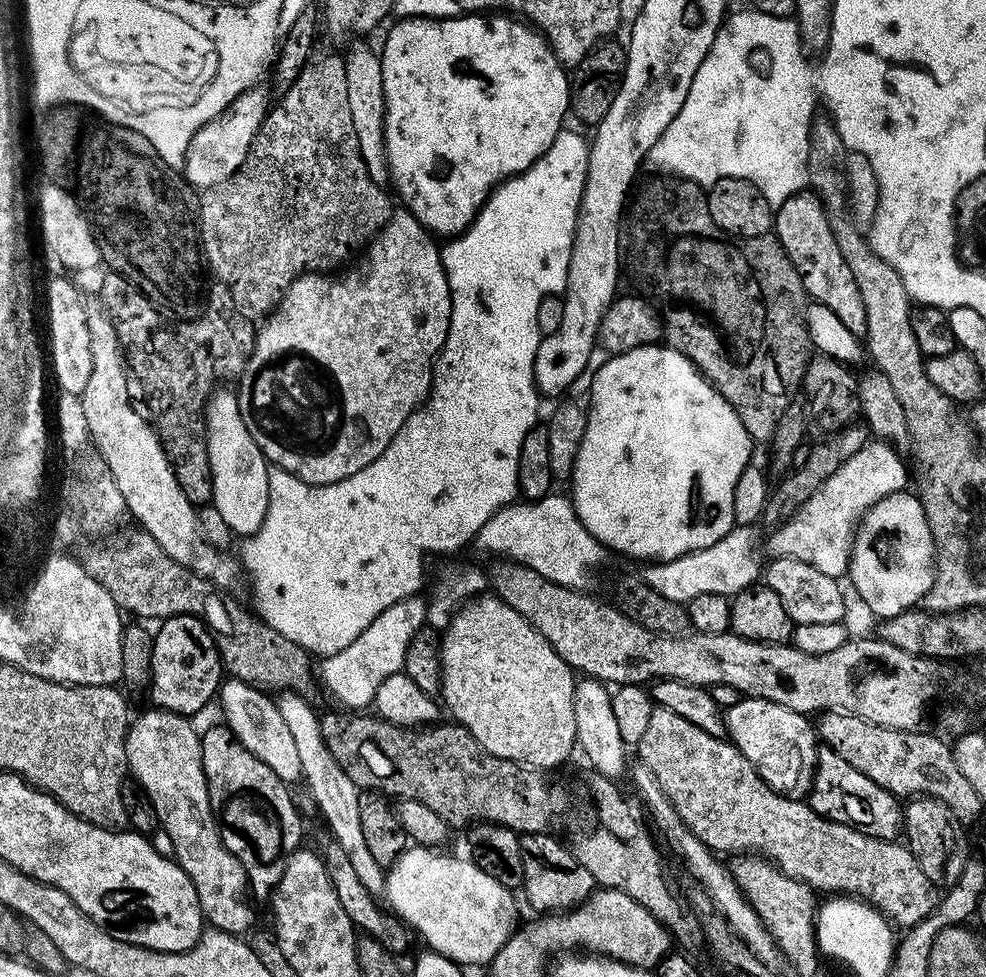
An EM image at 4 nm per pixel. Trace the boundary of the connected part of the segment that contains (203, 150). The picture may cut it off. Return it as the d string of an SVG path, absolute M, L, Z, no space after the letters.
M253 86L242 93L220 116L198 130L187 148L187 158L182 169L191 187L207 190L232 177L245 161L253 140L264 121L270 99L260 86Z

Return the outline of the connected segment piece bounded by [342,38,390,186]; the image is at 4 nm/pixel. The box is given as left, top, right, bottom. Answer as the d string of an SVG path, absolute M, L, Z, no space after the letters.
M363 39L351 41L348 53L342 59L346 68L346 98L350 102L350 119L354 121L354 134L358 134L358 146L370 170L374 182L381 186L389 183L388 155L384 149L384 91L382 90L382 66L379 55Z

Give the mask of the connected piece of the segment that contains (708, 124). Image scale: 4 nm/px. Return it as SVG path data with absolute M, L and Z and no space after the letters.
M755 10L747 11L736 13L733 11L720 25L718 34L702 62L702 66L698 66L698 74L694 74L694 82L690 86L690 94L686 94L686 102L682 102L682 110L678 110L674 122L670 122L670 126L666 126L662 138L650 149L646 160L649 165L652 163L654 167L661 168L664 171L661 173L671 174L681 180L693 180L695 184L701 186L717 184L727 176L737 176L743 180L749 180L754 186L758 186L758 190L762 190L762 198L766 198L768 204L778 206L782 202L786 202L786 198L803 192L809 187L808 137L814 127L812 111L816 108L816 96L814 93L808 92L807 58L809 59L809 57L800 43L800 25L796 23L795 19L786 16L771 16Z

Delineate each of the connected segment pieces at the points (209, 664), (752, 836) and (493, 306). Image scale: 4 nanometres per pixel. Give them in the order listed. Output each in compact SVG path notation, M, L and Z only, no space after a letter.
M185 614L182 616L169 616L167 620L163 621L159 625L160 633L157 631L152 637L152 679L150 681L150 693L152 692L152 700L157 709L166 712L176 712L180 716L186 716L189 718L195 717L195 712L200 712L208 703L217 699L220 686L222 683L222 677L225 675L224 664L220 661L220 651L216 645L216 640L212 636L211 632L208 631L207 624L200 619L199 616L193 616L191 614Z
M653 707L652 713L650 714L650 722L646 725L646 734L640 740L638 751L640 751L639 763L643 765L643 767L648 768L650 774L654 774L658 786L663 790L666 794L666 798L674 806L678 818L707 848L712 849L713 852L717 854L725 854L724 852L728 852L727 854L755 854L757 856L763 856L765 860L770 861L771 864L782 869L790 878L803 880L805 884L809 884L817 893L823 894L823 892L828 892L824 894L847 894L853 898L859 898L871 904L873 908L877 908L880 913L888 917L889 921L900 930L912 928L916 923L920 923L923 919L926 919L930 913L936 911L938 907L937 885L932 884L930 878L926 878L926 874L922 874L922 870L918 867L918 862L914 858L912 851L908 849L907 843L867 836L858 831L857 828L852 827L851 824L843 824L842 822L834 822L833 820L822 818L803 799L781 796L779 792L774 791L773 788L756 773L754 766L750 766L750 762L736 749L735 744L729 742L727 739L706 734L706 730L694 726L694 722L686 722L686 718L681 718L680 715L674 714L674 710Z
M562 130L556 135L556 140L550 146L550 150L542 158L538 158L538 162L534 162L534 166L527 168L521 176L514 176L510 180L505 180L499 185L489 196L488 201L481 208L476 220L473 224L461 232L459 236L449 239L447 243L441 247L440 257L442 258L442 266L446 270L446 278L450 286L450 294L452 295L452 317L450 318L450 326L448 327L448 337L443 348L440 349L439 357L434 365L432 374L432 391L428 393L428 399L410 414L410 418L406 418L406 422L402 426L402 430L398 430L398 434L394 434L394 438L390 442L390 446L386 446L386 450L382 450L382 454L378 458L374 458L374 462L370 462L370 466L362 466L362 470L358 470L358 474L350 474L350 478L342 478L342 482L334 482L333 484L307 484L302 482L294 474L290 474L286 470L275 466L269 467L268 481L270 482L270 498L268 499L268 509L266 510L266 518L262 522L262 526L253 534L253 536L243 537L244 544L238 551L238 559L242 565L243 571L252 579L252 592L256 595L256 604L258 615L261 620L264 620L274 630L278 630L278 634L286 634L286 638L290 638L290 642L298 642L298 646L302 646L313 657L323 658L325 656L333 656L338 654L338 650L346 650L346 646L350 646L350 642L354 642L354 638L358 638L358 634L362 634L362 630L366 630L366 626L370 626L370 622L374 622L374 618L378 618L378 614L382 614L382 610L386 610L390 606L394 606L400 600L405 600L407 596L417 595L421 591L420 587L424 584L424 555L427 552L456 552L459 548L464 548L467 544L471 545L476 539L478 530L482 530L482 526L486 526L486 522L490 522L490 518L496 513L499 508L504 508L508 504L513 503L517 499L520 487L518 486L518 454L522 454L522 438L526 438L526 434L530 434L530 430L538 423L536 416L540 412L540 402L542 396L537 391L534 378L534 360L538 353L542 333L539 330L538 324L538 308L539 303L547 296L560 296L567 286L567 271L570 270L571 250L575 244L576 223L579 222L579 208L583 198L584 183L587 178L588 152L589 145L584 142L583 138L576 132L568 132Z

